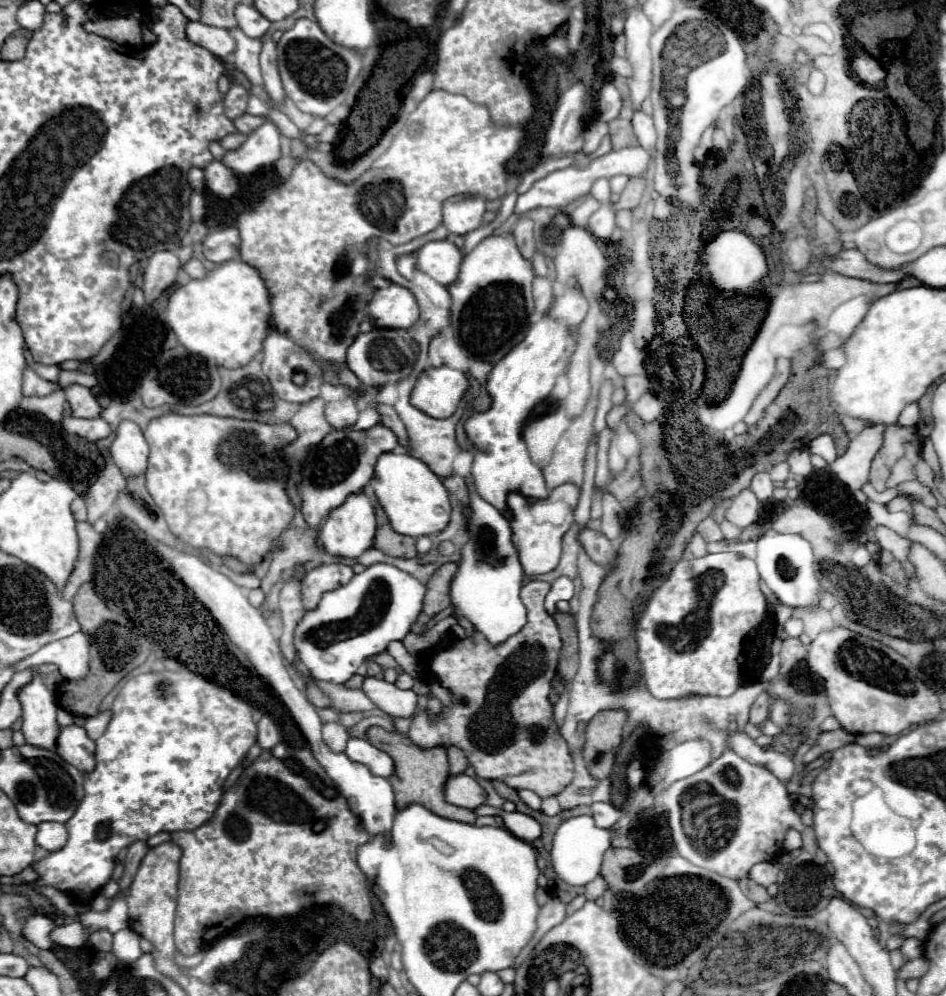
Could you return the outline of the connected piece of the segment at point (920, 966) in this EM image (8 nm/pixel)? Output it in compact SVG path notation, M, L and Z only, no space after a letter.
M919 956L915 960L909 960L905 962L905 966L897 972L897 976L901 980L907 980L907 978L921 978L925 972L927 972L929 964L927 964L927 958L925 956Z

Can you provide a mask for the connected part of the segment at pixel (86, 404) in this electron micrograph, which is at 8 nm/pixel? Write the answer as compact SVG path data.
M77 384L69 386L65 390L65 398L71 406L71 416L75 416L75 418L95 418L101 414L99 402L85 386L77 386Z

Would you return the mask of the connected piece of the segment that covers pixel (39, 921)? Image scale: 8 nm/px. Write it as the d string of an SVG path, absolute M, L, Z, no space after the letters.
M21 912L21 918L25 918L25 928L23 928L23 936L27 940L31 940L37 948L41 950L51 950L53 944L49 940L49 932L53 930L53 920L49 920L43 914L29 914L29 912Z

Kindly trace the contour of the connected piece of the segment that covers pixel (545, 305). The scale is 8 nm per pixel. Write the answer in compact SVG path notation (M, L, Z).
M535 276L535 280L533 280L533 300L535 300L535 310L539 314L547 314L549 308L553 306L555 294L553 294L551 284L553 282L547 276Z

